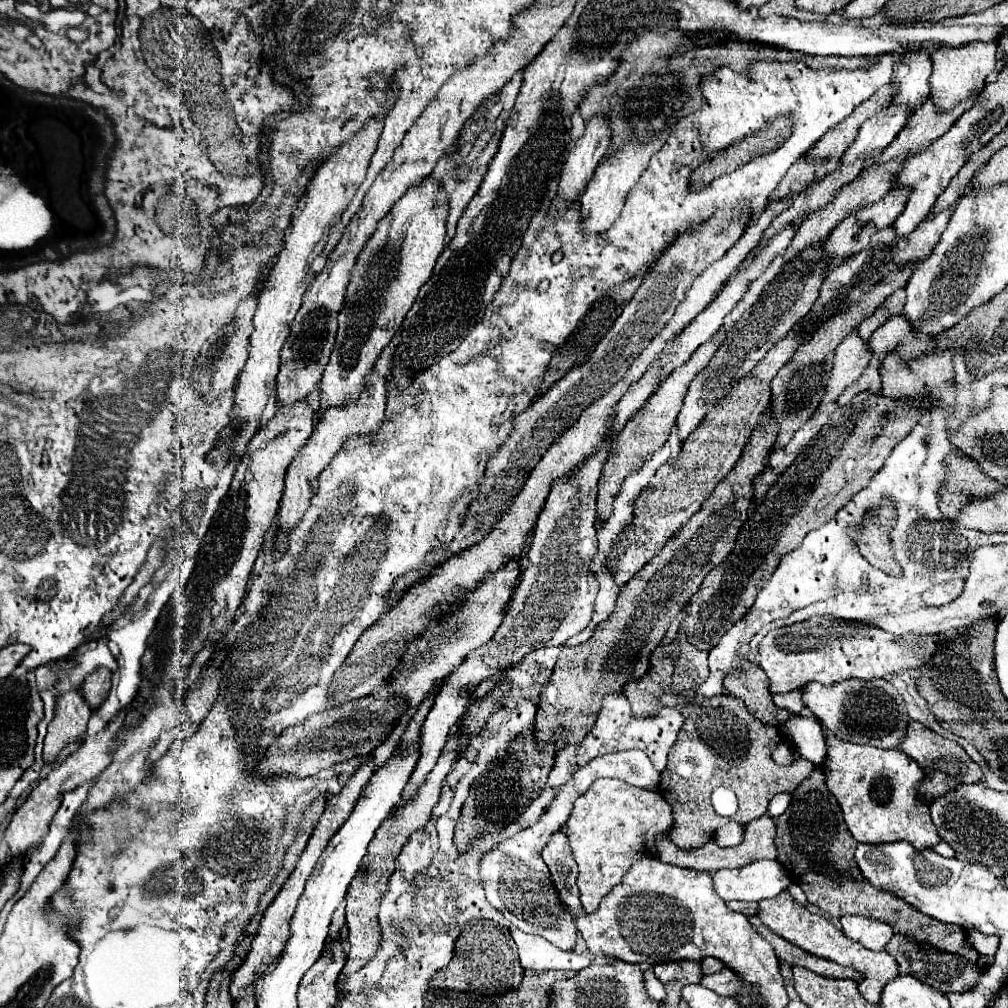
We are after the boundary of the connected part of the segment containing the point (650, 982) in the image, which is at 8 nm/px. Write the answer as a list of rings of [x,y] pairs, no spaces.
[[[645,970],[645,988],[647,988],[647,994],[651,994],[651,998],[655,998],[655,1000],[661,1000],[667,996],[665,984],[659,978],[655,978],[655,974],[651,970]]]

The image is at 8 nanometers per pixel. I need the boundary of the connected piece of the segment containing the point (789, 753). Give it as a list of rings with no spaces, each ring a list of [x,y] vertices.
[[[779,744],[773,752],[773,760],[781,766],[789,766],[795,760],[795,754],[793,754],[793,750],[787,748],[787,744]]]

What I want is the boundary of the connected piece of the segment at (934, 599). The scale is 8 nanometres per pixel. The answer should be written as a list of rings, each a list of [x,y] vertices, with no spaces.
[[[951,580],[951,582],[929,588],[921,598],[923,598],[925,606],[939,606],[939,604],[951,602],[953,596],[957,598],[961,594],[961,590],[963,590],[963,580]]]

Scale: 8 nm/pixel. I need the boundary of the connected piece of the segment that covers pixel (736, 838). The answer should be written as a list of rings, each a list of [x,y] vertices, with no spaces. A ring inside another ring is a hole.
[[[729,820],[725,826],[721,826],[717,832],[715,832],[715,836],[713,836],[713,840],[719,844],[719,846],[739,846],[741,842],[743,842],[743,838],[745,838],[745,830],[743,830],[743,826],[741,824],[737,824],[735,820]]]

